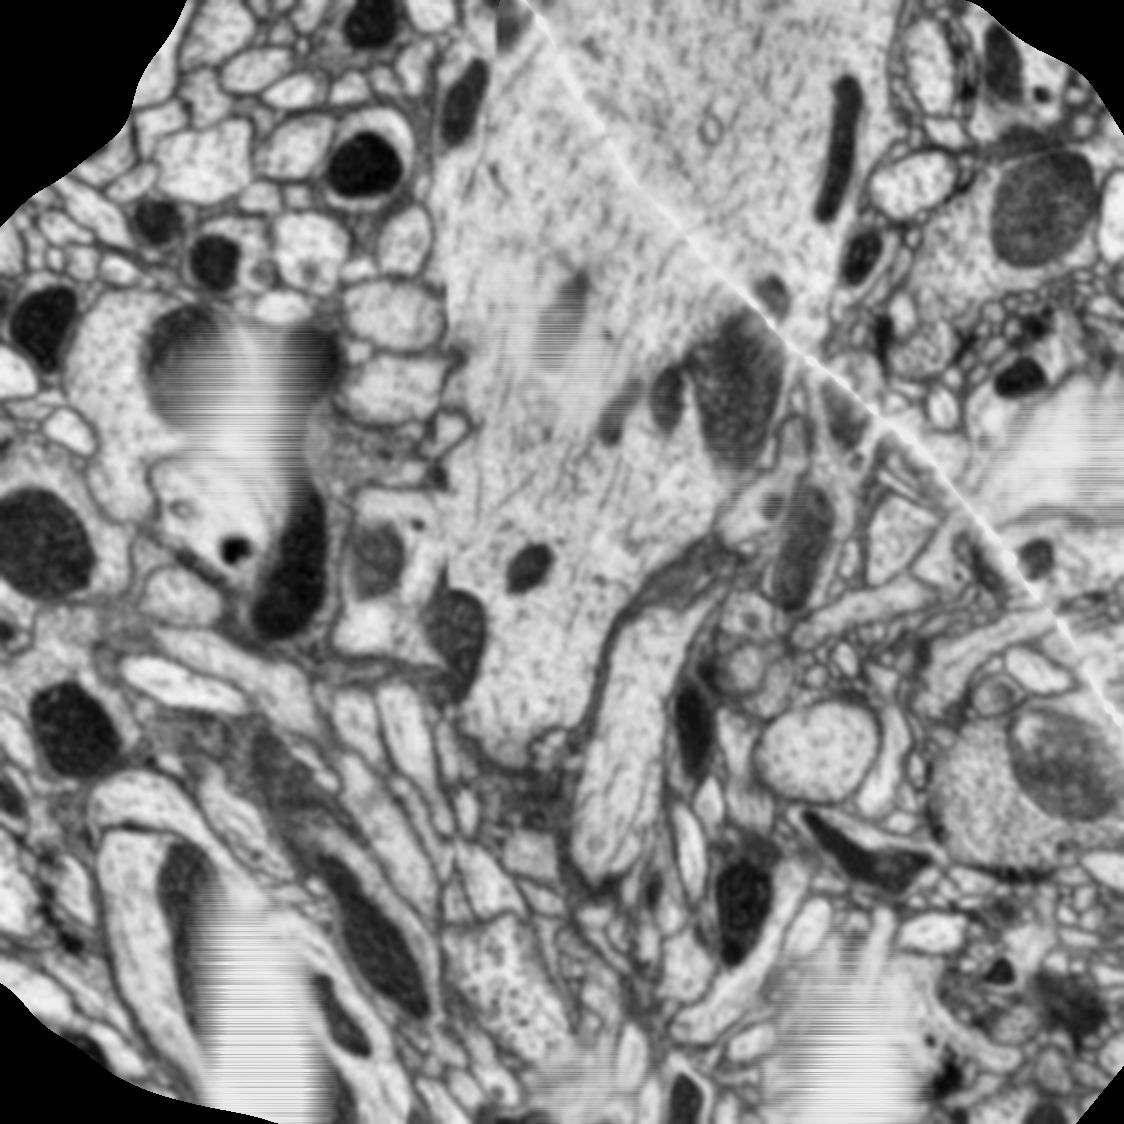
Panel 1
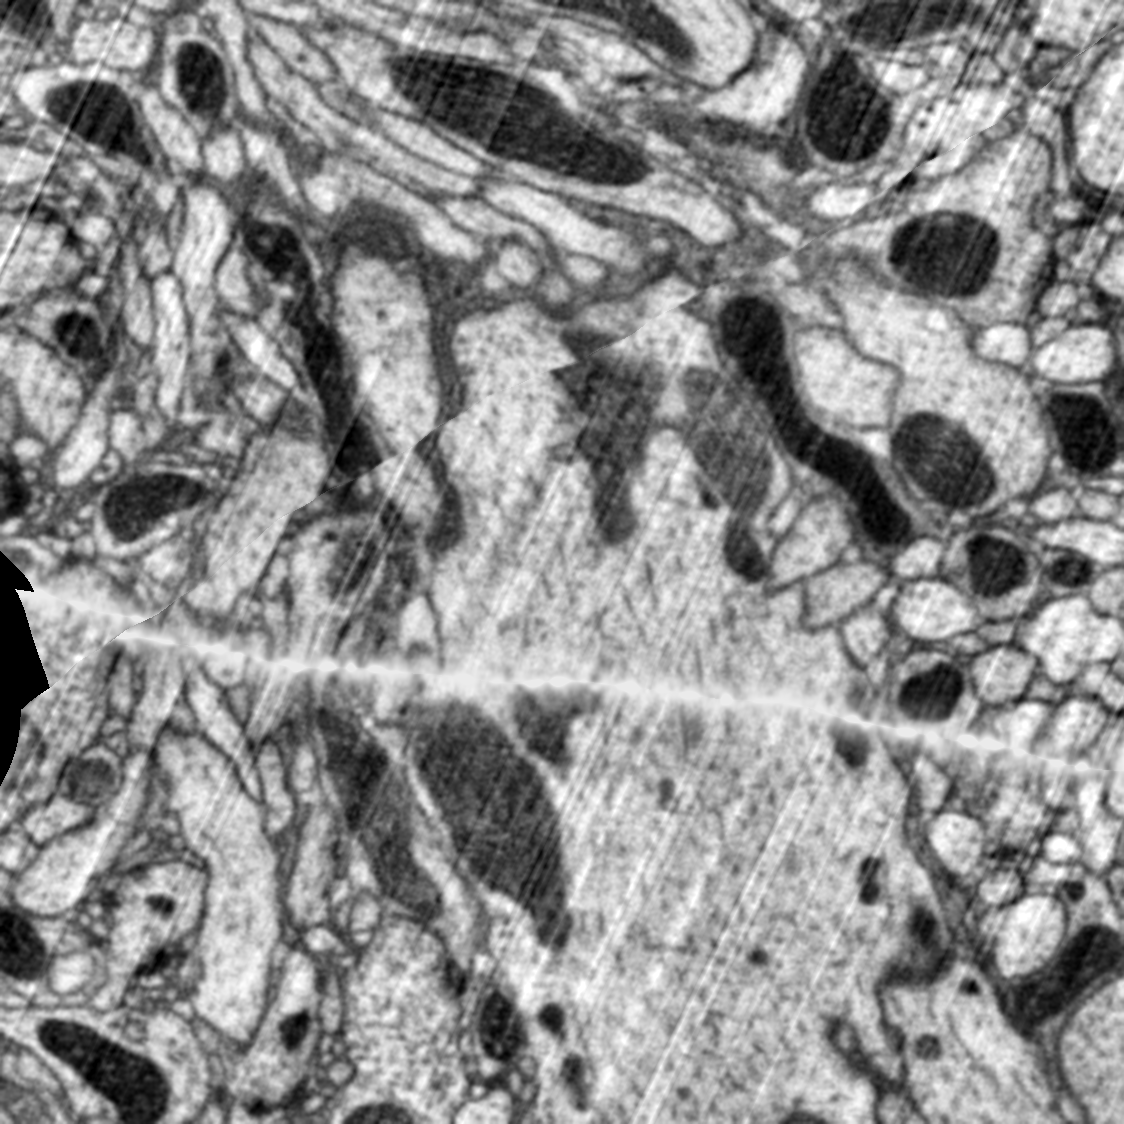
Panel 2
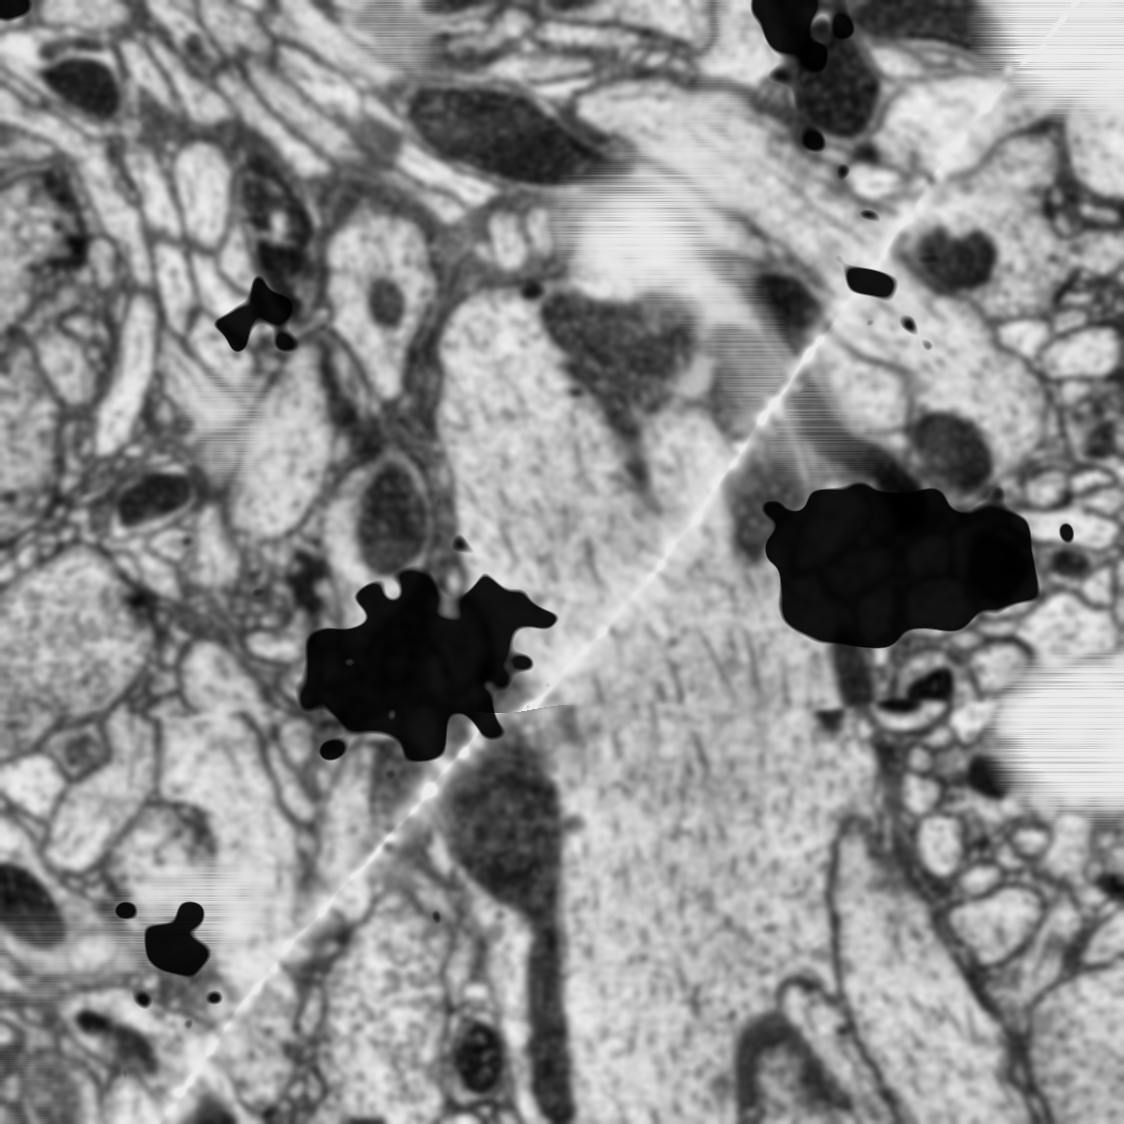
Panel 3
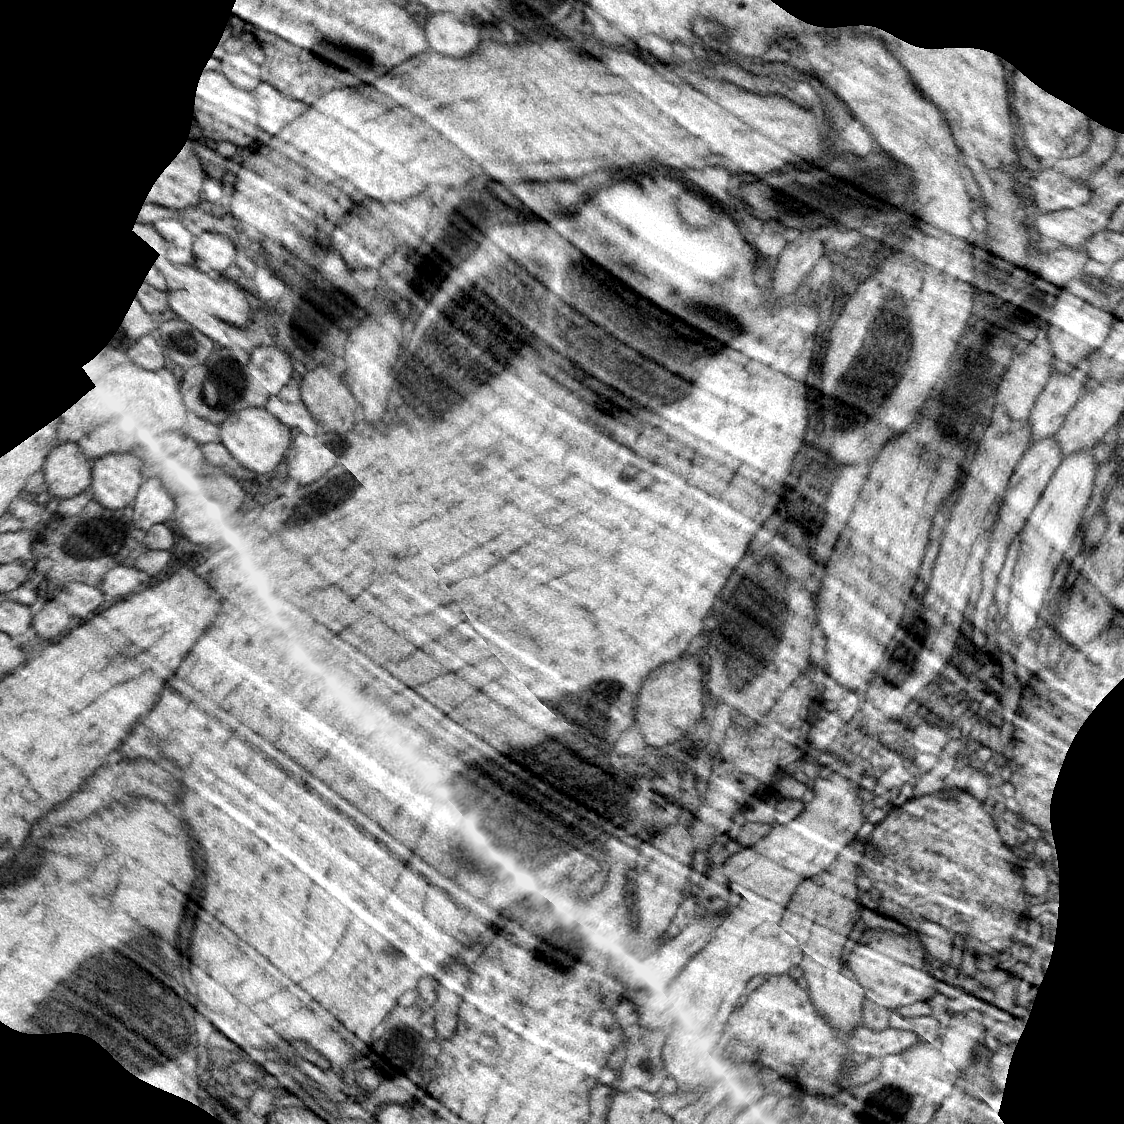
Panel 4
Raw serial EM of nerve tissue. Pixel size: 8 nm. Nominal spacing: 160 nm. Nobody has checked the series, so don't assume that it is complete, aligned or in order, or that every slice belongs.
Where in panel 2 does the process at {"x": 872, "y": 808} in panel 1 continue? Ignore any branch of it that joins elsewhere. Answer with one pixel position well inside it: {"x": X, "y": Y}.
{"x": 214, "y": 720}

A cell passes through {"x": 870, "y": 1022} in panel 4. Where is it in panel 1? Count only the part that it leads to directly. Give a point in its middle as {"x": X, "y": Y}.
{"x": 997, "y": 694}

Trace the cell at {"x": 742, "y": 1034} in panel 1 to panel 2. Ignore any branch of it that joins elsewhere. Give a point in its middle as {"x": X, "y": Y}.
{"x": 155, "y": 254}

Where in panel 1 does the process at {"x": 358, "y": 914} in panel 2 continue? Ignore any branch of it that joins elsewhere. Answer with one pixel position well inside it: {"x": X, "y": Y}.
{"x": 912, "y": 420}

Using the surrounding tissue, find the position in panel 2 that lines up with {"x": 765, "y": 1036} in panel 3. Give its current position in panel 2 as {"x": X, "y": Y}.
{"x": 782, "y": 1029}

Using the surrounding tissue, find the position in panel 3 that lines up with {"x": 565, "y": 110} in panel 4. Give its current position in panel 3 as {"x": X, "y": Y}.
{"x": 754, "y": 164}

